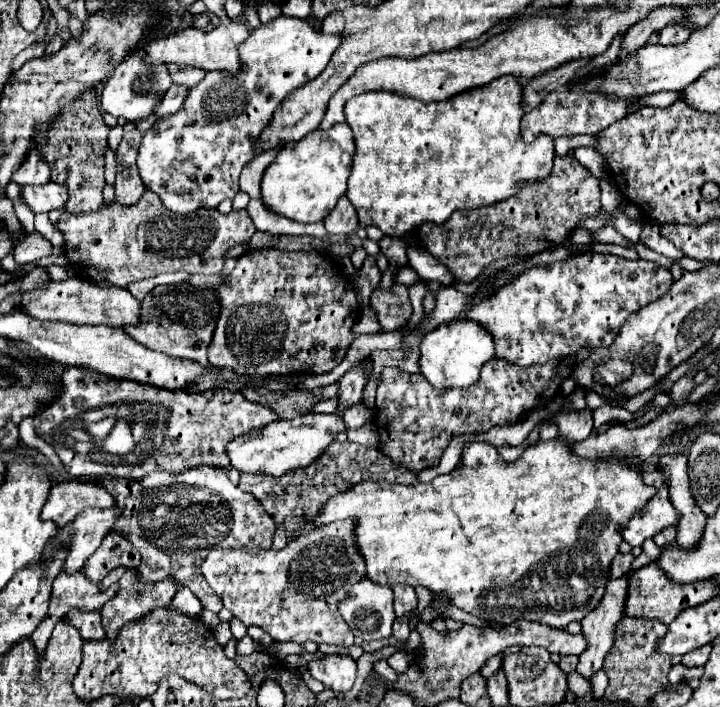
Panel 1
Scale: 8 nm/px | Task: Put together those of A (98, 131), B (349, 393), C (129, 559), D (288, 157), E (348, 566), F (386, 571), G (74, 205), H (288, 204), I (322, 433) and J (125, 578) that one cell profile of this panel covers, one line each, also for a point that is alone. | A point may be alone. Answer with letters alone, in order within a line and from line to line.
A G
B
C
D H
E
F
I
J

